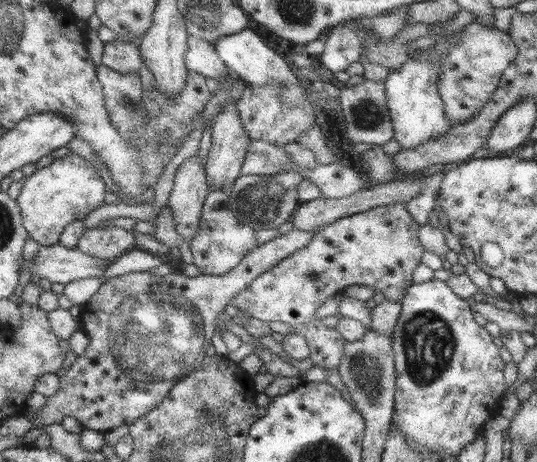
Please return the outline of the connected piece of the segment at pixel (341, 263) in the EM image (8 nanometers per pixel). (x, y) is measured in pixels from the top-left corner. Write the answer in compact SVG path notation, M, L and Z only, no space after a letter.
M392 203L374 207L361 213L338 219L337 221L324 225L317 230L309 243L285 256L269 269L263 271L250 282L239 297L235 297L234 306L243 311L249 317L255 317L259 321L281 321L291 327L291 332L302 335L309 350L309 357L315 367L335 368L342 354L344 339L335 328L328 328L322 320L315 318L317 307L325 302L327 297L340 293L349 285L368 287L373 293L380 292L385 300L399 302L403 293L411 285L411 272L420 264L422 253L425 251L418 240L418 227L420 225L407 213L405 203Z

